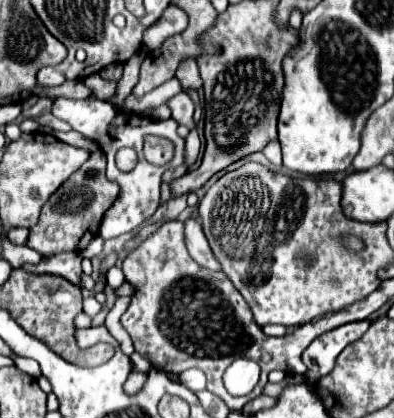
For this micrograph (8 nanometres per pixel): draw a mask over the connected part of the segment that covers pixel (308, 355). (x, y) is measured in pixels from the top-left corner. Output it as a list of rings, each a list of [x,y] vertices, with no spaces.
[[[357,320],[315,338],[311,346],[307,346],[307,350],[303,352],[303,362],[307,364],[305,376],[309,384],[315,384],[321,376],[331,372],[339,352],[351,342],[359,340],[369,330],[369,326],[371,326],[371,320]]]

